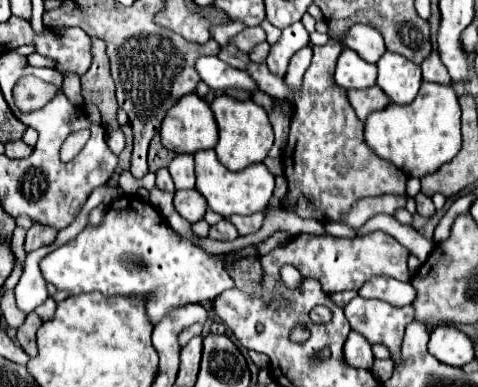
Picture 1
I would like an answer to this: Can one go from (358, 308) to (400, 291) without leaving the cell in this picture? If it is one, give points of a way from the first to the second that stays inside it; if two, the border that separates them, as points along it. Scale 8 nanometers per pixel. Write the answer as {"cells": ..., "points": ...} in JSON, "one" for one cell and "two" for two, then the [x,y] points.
{"cells":"two","points":[[358,295],[364,299],[382,300],[383,302],[388,302],[389,304],[391,304],[391,306],[396,307],[413,305]]}

